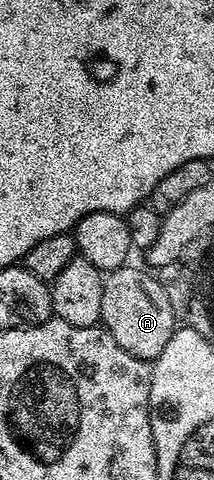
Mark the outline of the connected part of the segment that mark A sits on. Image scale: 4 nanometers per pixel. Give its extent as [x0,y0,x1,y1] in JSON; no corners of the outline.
[100,267,178,362]

